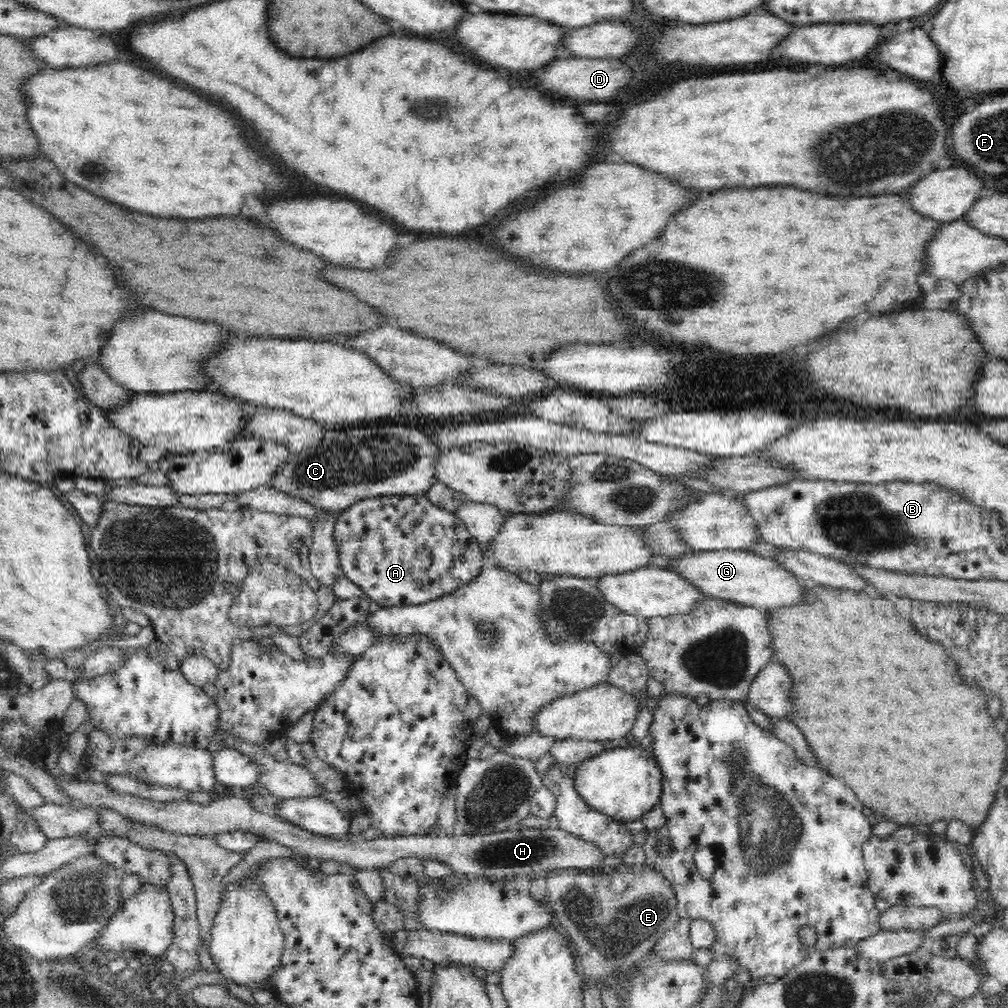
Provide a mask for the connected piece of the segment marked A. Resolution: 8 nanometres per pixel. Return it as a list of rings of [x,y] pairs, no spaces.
[[[390,495],[360,500],[343,511],[334,525],[334,539],[340,545],[340,561],[346,577],[360,586],[371,601],[397,607],[424,604],[452,594],[480,576],[484,552],[456,513],[440,508],[428,495]]]

